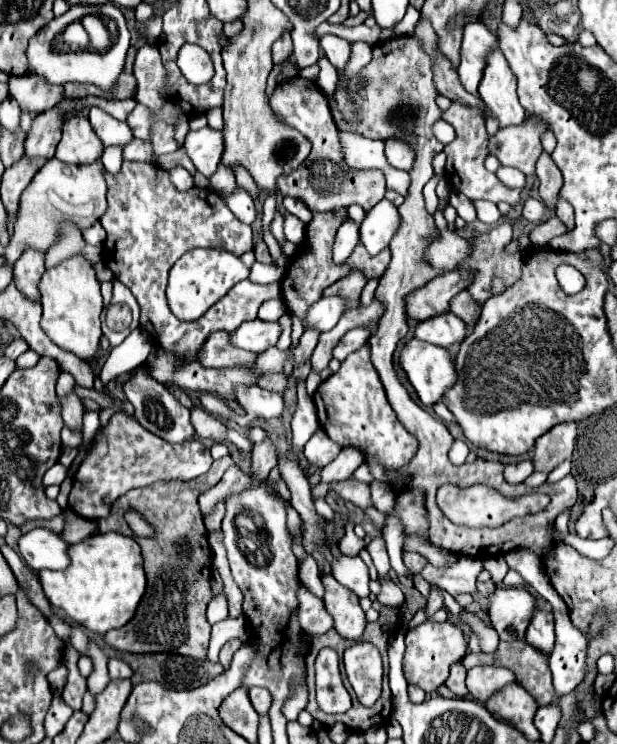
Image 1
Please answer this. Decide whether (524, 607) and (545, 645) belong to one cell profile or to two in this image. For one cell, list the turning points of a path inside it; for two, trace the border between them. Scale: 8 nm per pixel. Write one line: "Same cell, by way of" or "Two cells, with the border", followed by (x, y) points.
Two cells, with the border (525, 640), (529, 623), (532, 621), (534, 612), (538, 609)

